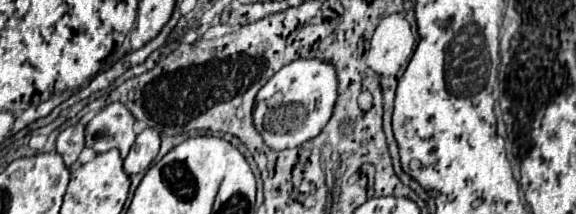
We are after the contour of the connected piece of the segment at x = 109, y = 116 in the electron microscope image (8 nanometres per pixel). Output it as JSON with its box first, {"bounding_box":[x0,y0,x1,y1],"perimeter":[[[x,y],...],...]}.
{"bounding_box":[86,104,136,158],"perimeter":[[[108,104],[86,124],[86,148],[92,148],[96,154],[118,148],[120,156],[126,158],[130,146],[136,140],[134,122],[134,116],[128,112],[128,108],[124,108],[124,104]]]}

